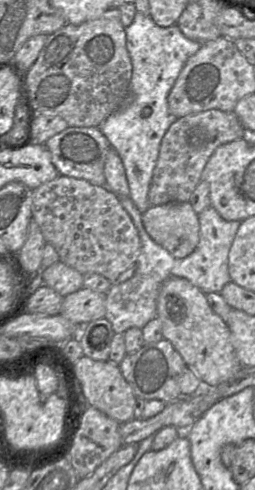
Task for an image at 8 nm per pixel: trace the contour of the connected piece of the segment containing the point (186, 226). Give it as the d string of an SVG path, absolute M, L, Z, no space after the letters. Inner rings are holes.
M189 202L150 206L142 222L149 236L175 258L189 256L198 245L198 214Z

